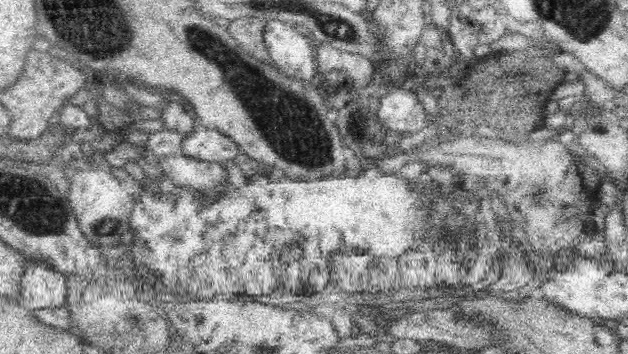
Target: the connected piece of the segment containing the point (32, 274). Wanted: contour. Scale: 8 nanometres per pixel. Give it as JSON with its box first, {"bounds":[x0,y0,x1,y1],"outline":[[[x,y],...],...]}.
{"bounds":[16,260,67,311],"outline":[[[24,260],[16,302],[29,311],[61,307],[66,303],[67,277],[44,261]]]}

